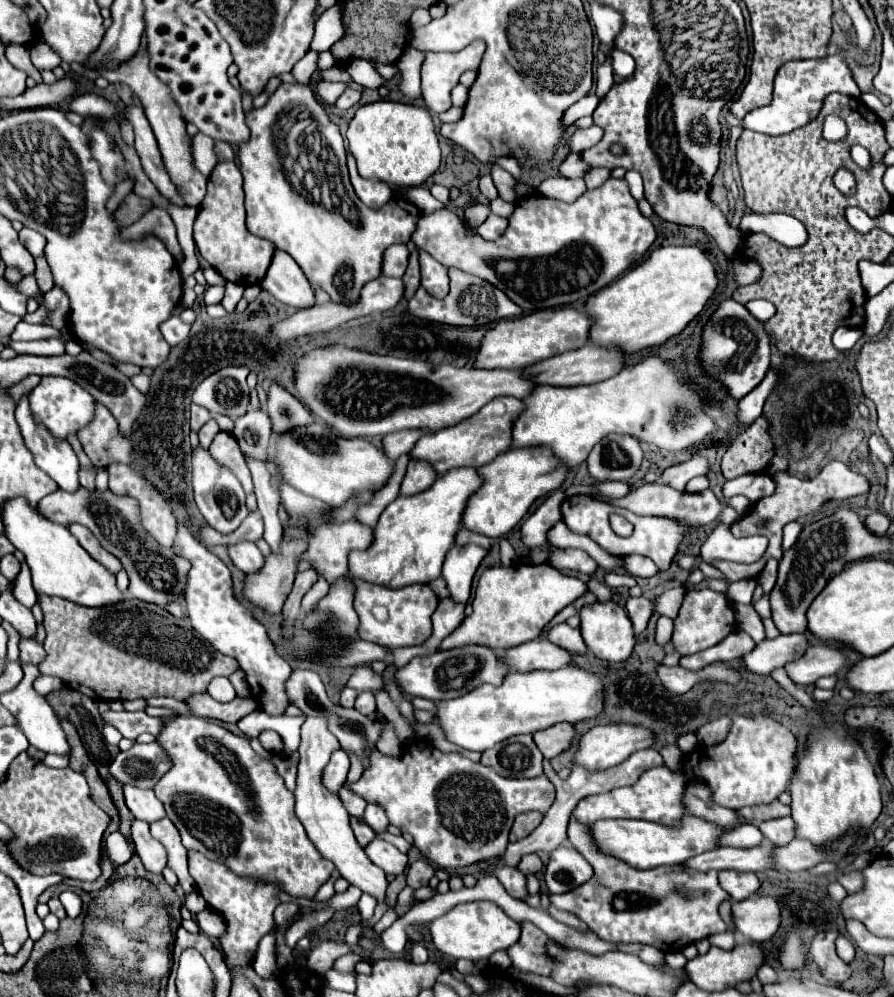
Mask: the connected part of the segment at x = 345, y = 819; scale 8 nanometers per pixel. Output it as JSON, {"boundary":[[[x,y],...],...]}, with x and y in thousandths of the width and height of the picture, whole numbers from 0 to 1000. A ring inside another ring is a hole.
{"boundary":[[[343,719],[343,723],[339,725],[337,749],[334,749],[337,761],[334,761],[332,791],[330,791],[330,801],[332,801],[330,817],[339,825],[346,842],[355,850],[355,854],[377,870],[377,874],[384,878],[384,882],[388,882],[393,888],[402,890],[406,896],[413,896],[422,902],[419,918],[413,924],[403,925],[389,931],[386,945],[390,949],[395,949],[399,947],[405,934],[409,931],[416,931],[428,920],[428,916],[435,912],[433,904],[431,904],[435,884],[431,880],[431,874],[426,874],[419,866],[415,866],[415,862],[408,858],[406,850],[399,846],[395,831],[390,827],[390,815],[386,813],[384,805],[375,797],[368,797],[368,793],[364,793],[364,787],[359,785],[359,773],[368,765],[370,755],[377,751],[381,751],[381,747],[379,747],[377,739],[370,737],[370,733],[366,731],[364,719]]]}

